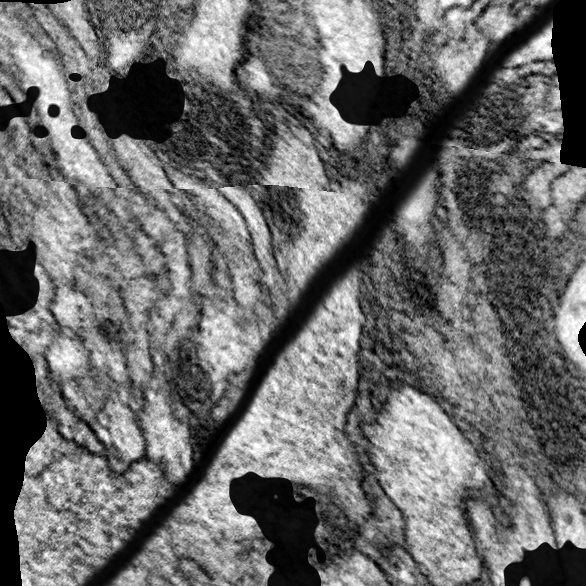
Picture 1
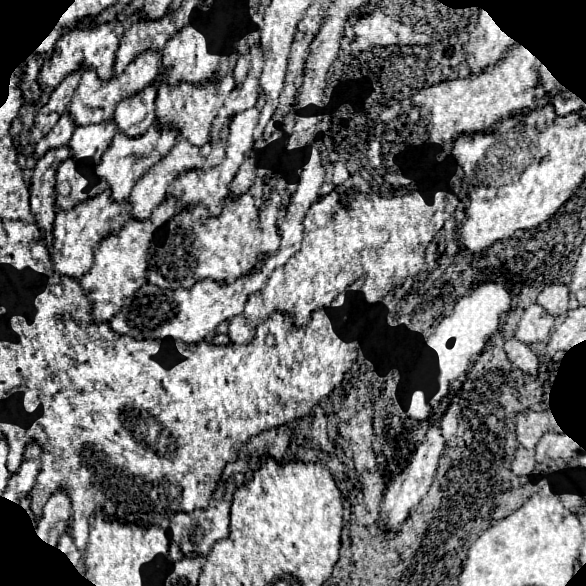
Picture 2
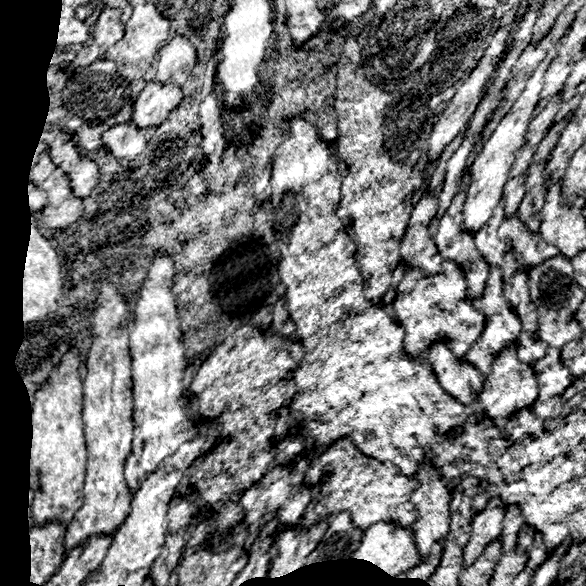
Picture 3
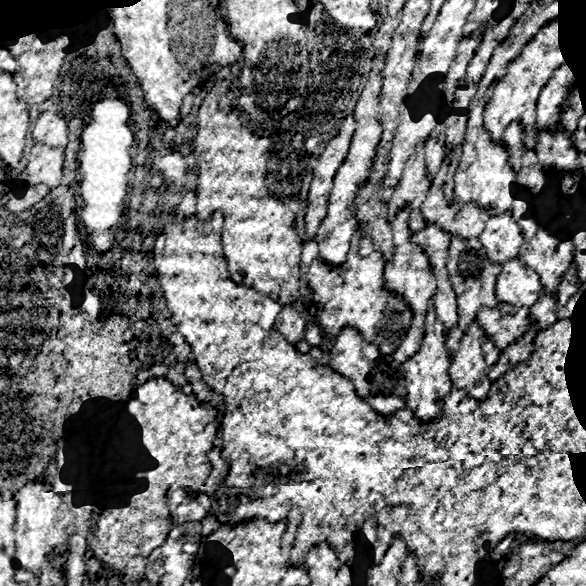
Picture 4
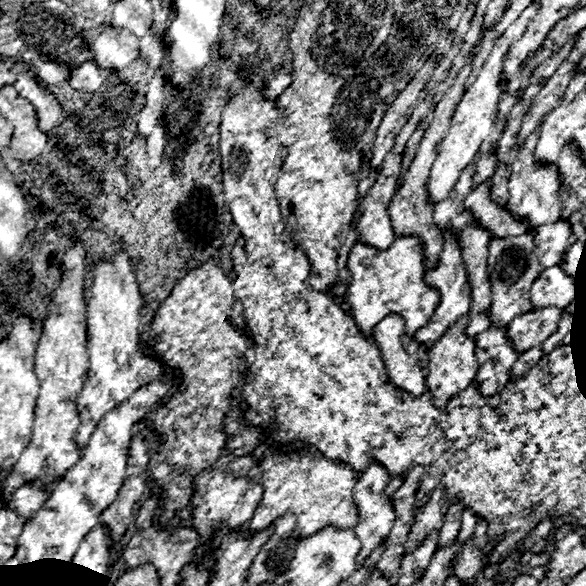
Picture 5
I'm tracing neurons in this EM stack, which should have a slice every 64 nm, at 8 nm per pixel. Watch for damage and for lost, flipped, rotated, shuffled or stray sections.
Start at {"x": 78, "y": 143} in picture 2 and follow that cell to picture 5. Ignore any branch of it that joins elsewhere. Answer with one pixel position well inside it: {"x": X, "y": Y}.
{"x": 554, "y": 289}

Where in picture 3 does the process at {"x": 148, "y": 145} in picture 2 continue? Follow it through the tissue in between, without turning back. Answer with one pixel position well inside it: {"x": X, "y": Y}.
{"x": 553, "y": 293}

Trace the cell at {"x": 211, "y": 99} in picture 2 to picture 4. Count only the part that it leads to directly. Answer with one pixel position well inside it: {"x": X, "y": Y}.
{"x": 468, "y": 219}

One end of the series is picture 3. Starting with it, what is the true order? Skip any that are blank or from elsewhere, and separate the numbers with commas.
3, 5, 4, 1, 2

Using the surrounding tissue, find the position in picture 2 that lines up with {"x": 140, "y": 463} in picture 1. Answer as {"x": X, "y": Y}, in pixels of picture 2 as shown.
{"x": 69, "y": 282}

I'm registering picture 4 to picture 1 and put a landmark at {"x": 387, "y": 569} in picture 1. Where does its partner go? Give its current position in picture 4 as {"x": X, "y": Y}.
{"x": 190, "y": 552}

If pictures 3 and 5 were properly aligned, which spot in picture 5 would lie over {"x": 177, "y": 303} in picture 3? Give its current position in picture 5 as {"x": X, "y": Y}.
{"x": 135, "y": 239}

